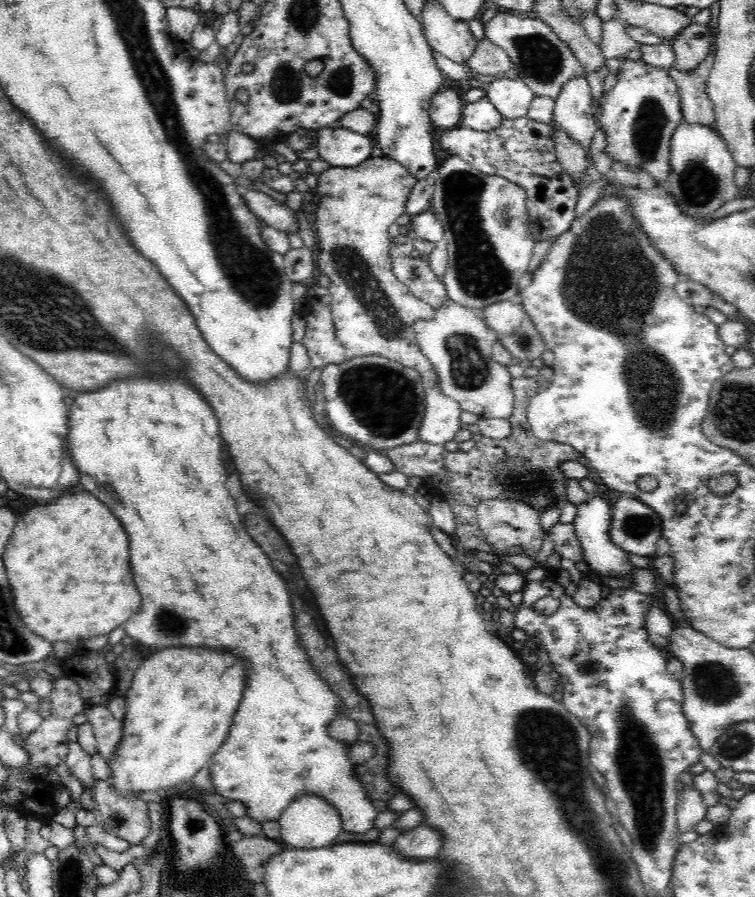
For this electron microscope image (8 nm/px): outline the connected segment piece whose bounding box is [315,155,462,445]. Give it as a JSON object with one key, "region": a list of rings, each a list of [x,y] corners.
{"region":[[[382,155],[370,157],[355,167],[330,167],[317,176],[316,194],[320,194],[321,201],[316,212],[316,241],[320,254],[318,266],[322,275],[330,281],[331,313],[338,340],[346,350],[346,359],[358,356],[377,355],[389,360],[398,361],[400,364],[413,368],[421,376],[425,394],[425,415],[418,432],[418,439],[425,443],[444,445],[452,440],[460,430],[460,405],[440,391],[438,375],[432,371],[432,363],[421,352],[416,333],[412,324],[417,320],[430,320],[436,310],[423,300],[416,298],[410,290],[402,285],[392,270],[392,255],[395,252],[393,239],[388,233],[392,224],[398,217],[405,214],[406,200],[412,187],[418,180],[409,174],[393,158]]]}

